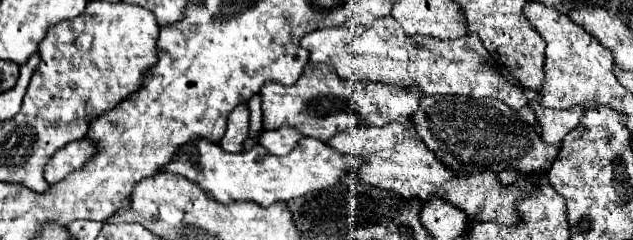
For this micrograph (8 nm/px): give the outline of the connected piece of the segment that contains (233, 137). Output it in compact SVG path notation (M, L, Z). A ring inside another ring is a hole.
M239 103L229 115L229 127L219 145L225 151L243 151L243 143L249 139L249 105Z

